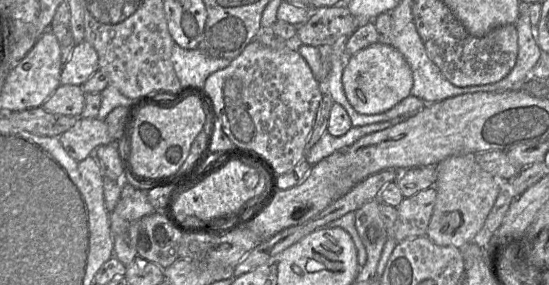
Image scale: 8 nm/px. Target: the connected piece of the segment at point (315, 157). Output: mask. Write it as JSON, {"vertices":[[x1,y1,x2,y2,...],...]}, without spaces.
{"vertices":[[398,117,390,121,384,121,359,127,352,126,344,135,340,137,332,136,326,131,305,155,304,159,311,166,314,166,332,153,351,146,361,137,389,128,406,118,407,117]]}

